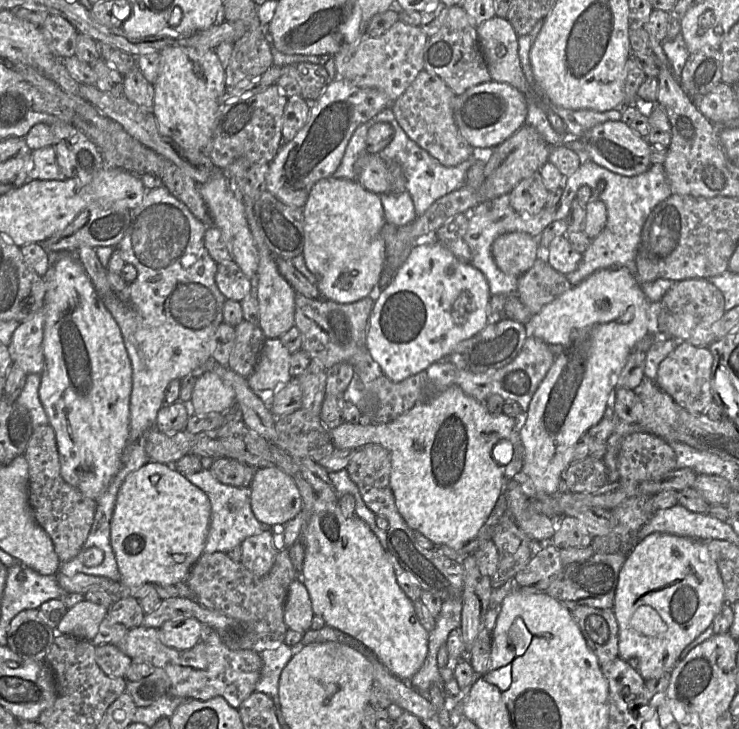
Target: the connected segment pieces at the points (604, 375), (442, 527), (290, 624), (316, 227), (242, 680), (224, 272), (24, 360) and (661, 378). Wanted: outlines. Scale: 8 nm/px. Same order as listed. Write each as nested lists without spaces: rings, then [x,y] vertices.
[[[626,268],[595,271],[578,285],[561,294],[533,315],[524,325],[527,336],[542,339],[549,345],[561,345],[562,353],[534,393],[520,432],[524,447],[521,472],[537,491],[555,494],[562,487],[562,474],[573,462],[575,446],[584,434],[595,426],[611,406],[617,379],[629,355],[648,333],[649,300],[637,278]]]
[[[452,386],[430,402],[411,408],[410,410],[389,423],[351,424],[348,422],[343,422],[338,427],[330,430],[329,433],[335,449],[338,450],[358,449],[372,443],[378,444],[385,448],[390,453],[390,487],[395,499],[396,508],[406,522],[406,524],[409,526],[410,529],[418,531],[427,539],[429,539],[435,546],[446,545],[453,549],[460,549],[476,537],[476,535],[492,513],[499,496],[505,491],[506,477],[504,475],[504,467],[502,467],[502,464],[500,464],[494,459],[494,457],[492,456],[492,451],[498,443],[509,440],[509,437],[516,423],[516,417],[507,416],[503,413],[499,415],[490,414],[486,409],[485,402],[479,401],[472,396],[466,394],[458,386]]]
[[[301,580],[291,582],[284,604],[284,622],[287,629],[306,632],[314,618],[309,593]]]
[[[334,176],[322,178],[312,186],[303,215],[305,243],[302,256],[306,267],[317,279],[316,287],[321,298],[347,304],[371,295],[386,261],[385,242],[381,235],[386,219],[379,194],[368,191],[357,180]]]
[[[144,626],[128,629],[125,637],[115,646],[132,660],[142,660],[162,669],[169,679],[168,694],[182,699],[201,701],[221,696],[237,710],[256,691],[255,686],[262,669],[262,659],[258,652],[231,650],[211,629],[206,629],[201,641],[189,650],[176,650],[164,645],[157,628]]]
[[[233,261],[217,265],[215,282],[226,300],[241,302],[252,291],[252,279],[249,279]]]
[[[41,308],[17,327],[9,345],[12,363],[17,364],[27,375],[42,374],[44,369],[44,322],[45,311]]]
[[[679,342],[678,346],[659,365],[656,385],[667,393],[681,408],[692,414],[704,414],[713,402],[711,393],[711,367],[713,357],[708,347],[696,347]]]

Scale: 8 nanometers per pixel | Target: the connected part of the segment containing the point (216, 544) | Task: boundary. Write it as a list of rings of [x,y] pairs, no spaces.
[[[202,469],[197,473],[184,474],[186,479],[199,487],[209,498],[211,503],[211,517],[207,541],[204,547],[204,553],[212,554],[215,552],[228,553],[234,547],[250,536],[257,535],[266,530],[274,533],[274,546],[280,551],[285,546],[283,535],[278,534],[279,529],[260,523],[251,509],[251,492],[250,487],[234,487],[219,482],[210,472],[209,469]]]

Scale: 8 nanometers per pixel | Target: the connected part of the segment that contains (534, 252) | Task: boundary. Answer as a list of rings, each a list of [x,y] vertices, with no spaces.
[[[510,232],[498,236],[491,246],[497,267],[505,274],[520,277],[541,255],[538,237],[525,232]]]

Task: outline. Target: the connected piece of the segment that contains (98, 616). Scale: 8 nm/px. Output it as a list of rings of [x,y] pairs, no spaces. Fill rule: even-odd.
[[[84,599],[67,610],[57,625],[57,633],[92,641],[108,609]]]

